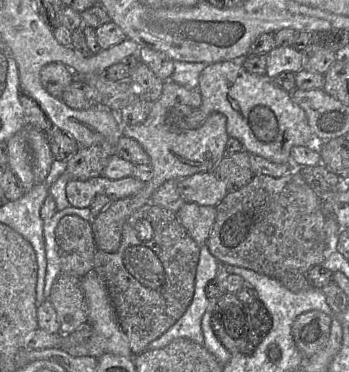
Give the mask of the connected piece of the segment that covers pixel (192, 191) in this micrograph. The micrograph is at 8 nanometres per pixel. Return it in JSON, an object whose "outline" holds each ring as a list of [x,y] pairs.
{"outline":[[[213,171],[196,173],[179,180],[178,191],[184,202],[215,207],[229,192]]]}

